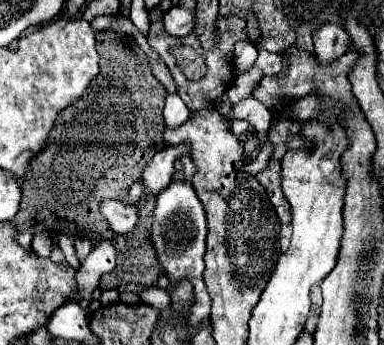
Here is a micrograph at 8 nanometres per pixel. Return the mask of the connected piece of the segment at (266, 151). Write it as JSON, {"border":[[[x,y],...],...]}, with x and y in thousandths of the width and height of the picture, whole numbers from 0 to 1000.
{"border":[[[693,403],[677,426],[677,443],[667,455],[656,455],[651,467],[635,467],[635,496],[651,501],[651,507],[672,507],[682,490],[693,490],[698,467],[703,467],[703,449],[708,449],[708,414]]]}

